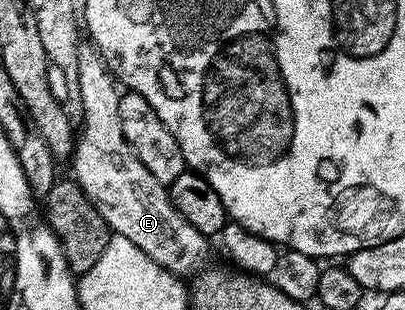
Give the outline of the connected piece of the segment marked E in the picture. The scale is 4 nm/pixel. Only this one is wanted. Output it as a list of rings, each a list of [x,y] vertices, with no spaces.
[[[81,40],[77,48],[79,64],[76,81],[81,93],[81,122],[79,118],[79,133],[71,159],[72,177],[113,234],[131,240],[135,248],[147,252],[151,260],[172,274],[196,275],[209,254],[210,239],[183,220],[169,199],[167,187],[155,180],[155,176],[151,176],[151,172],[147,172],[147,168],[143,168],[133,155],[119,124],[119,86],[97,53],[97,47],[88,40]]]

